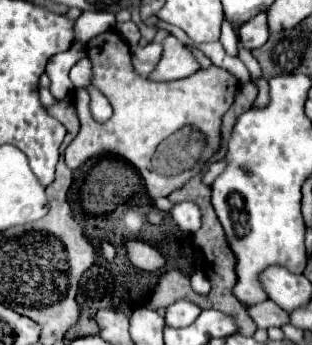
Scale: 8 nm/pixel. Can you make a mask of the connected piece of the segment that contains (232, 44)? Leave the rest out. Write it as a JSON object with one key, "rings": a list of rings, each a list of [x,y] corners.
{"rings":[[[223,16],[223,22],[221,22],[219,42],[223,44],[223,48],[225,48],[231,56],[237,56],[237,36],[235,36],[235,32],[233,32],[233,26],[225,20],[225,16]]]}

